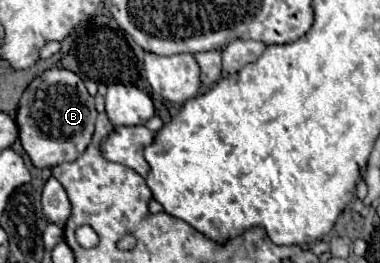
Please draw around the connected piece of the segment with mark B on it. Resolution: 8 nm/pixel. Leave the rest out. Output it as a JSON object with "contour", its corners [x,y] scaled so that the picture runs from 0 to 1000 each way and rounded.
{"contour":[[[134,259],[103,281],[55,365],[45,418],[50,532],[61,548],[61,570],[76,586],[87,631],[139,639],[161,616],[197,608],[224,578],[245,517],[250,449],[250,388],[245,365],[229,350],[218,304],[187,266]]]}

